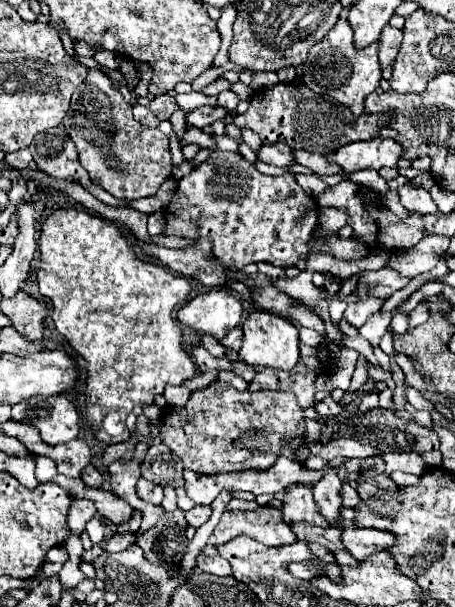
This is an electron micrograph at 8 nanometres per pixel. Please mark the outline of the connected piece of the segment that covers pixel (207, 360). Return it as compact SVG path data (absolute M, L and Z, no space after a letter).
M204 346L192 348L190 356L194 358L194 364L198 366L198 370L202 370L202 372L206 372L206 370L230 370L230 360L214 358Z

